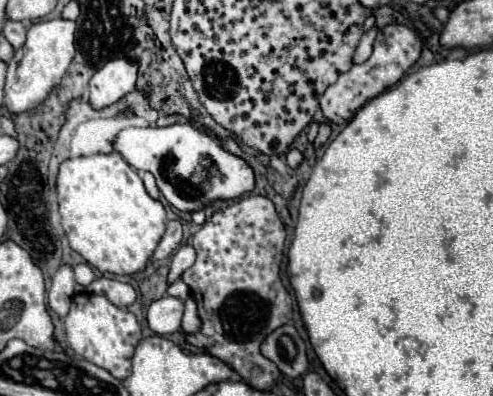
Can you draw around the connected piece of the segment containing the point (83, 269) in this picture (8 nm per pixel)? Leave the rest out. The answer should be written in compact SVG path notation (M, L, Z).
M76 265L74 275L76 275L76 283L80 283L84 287L88 287L94 281L94 271L88 265Z

